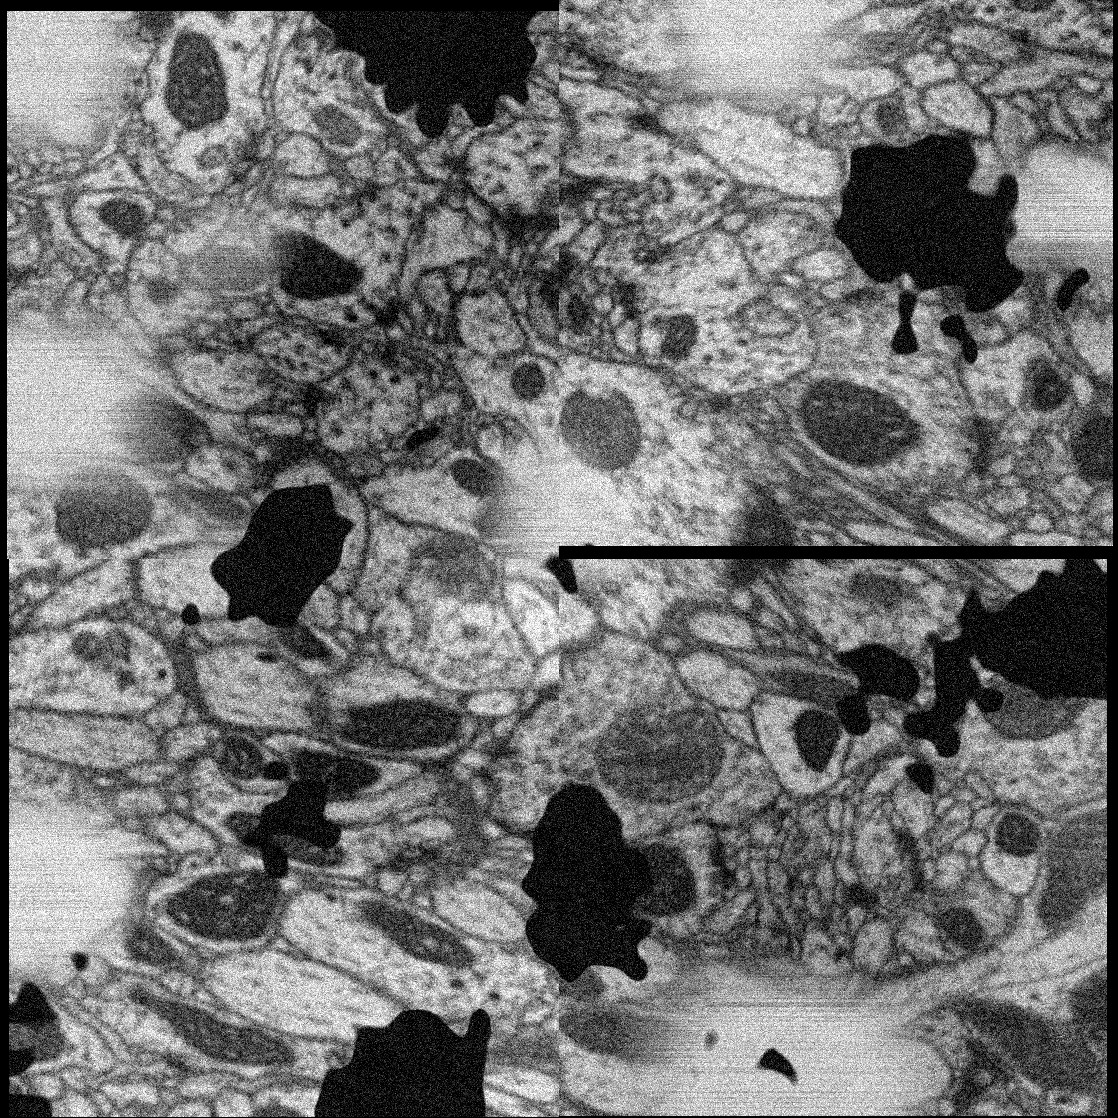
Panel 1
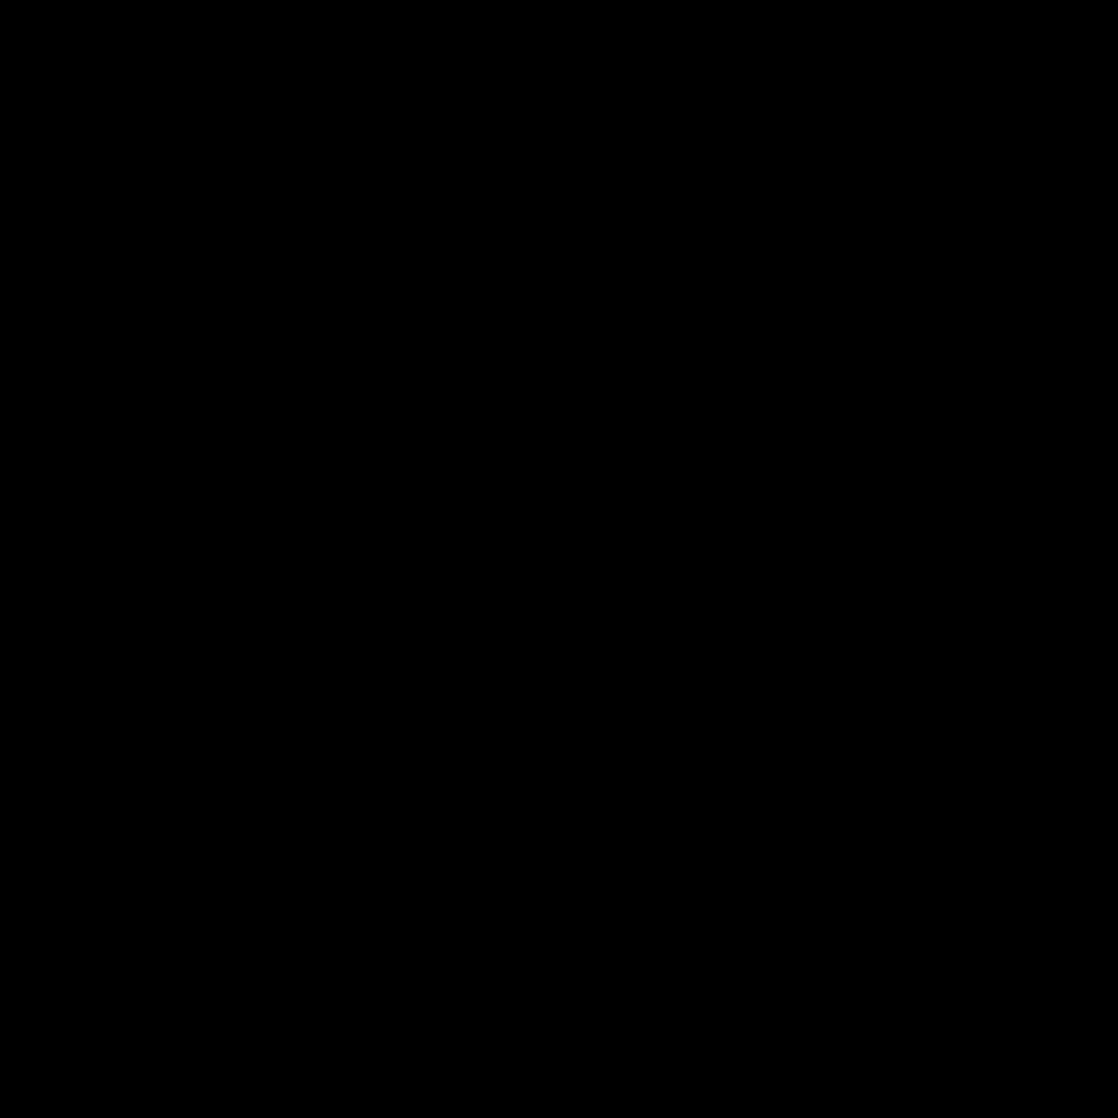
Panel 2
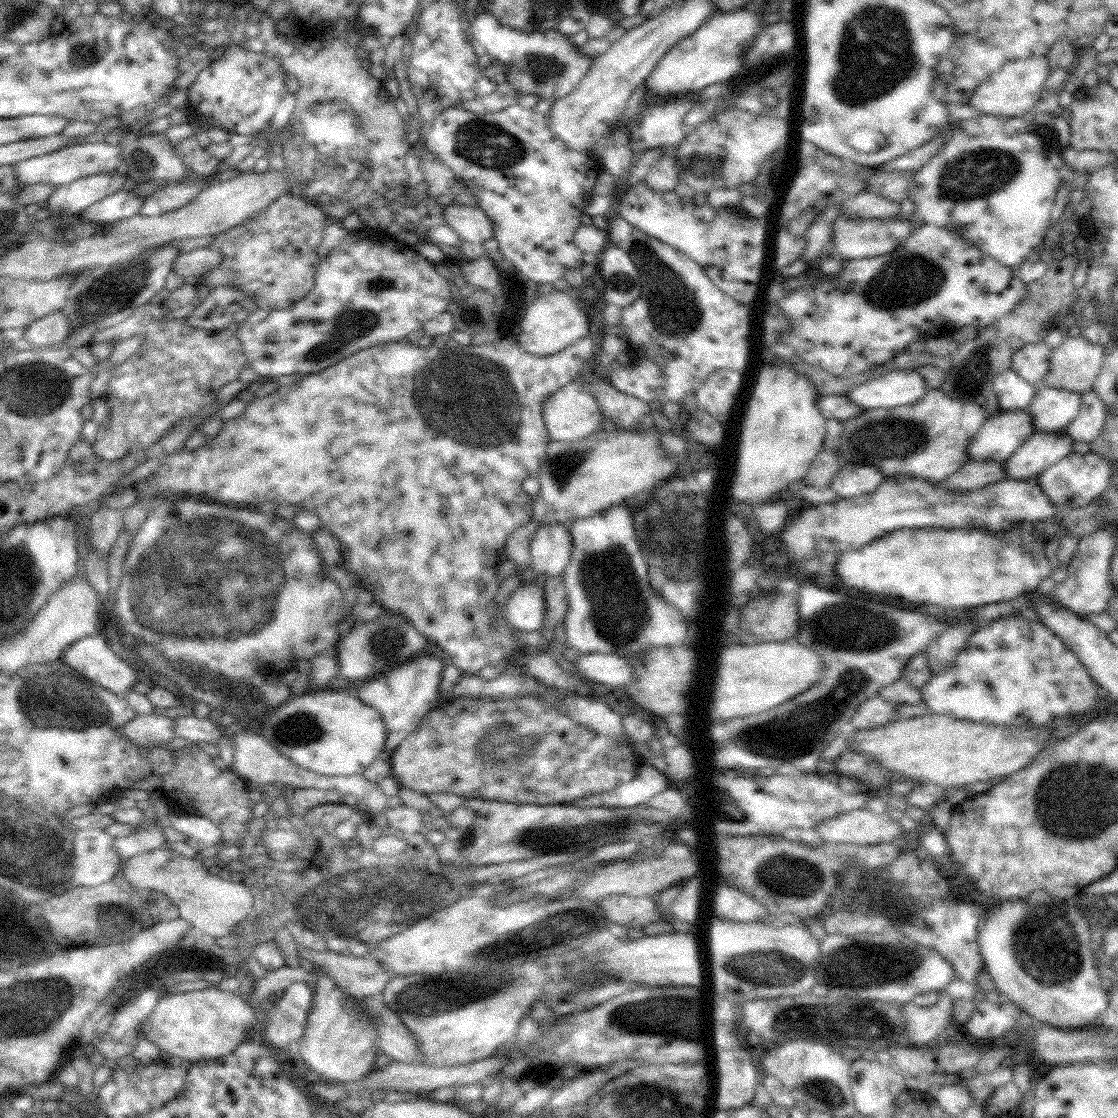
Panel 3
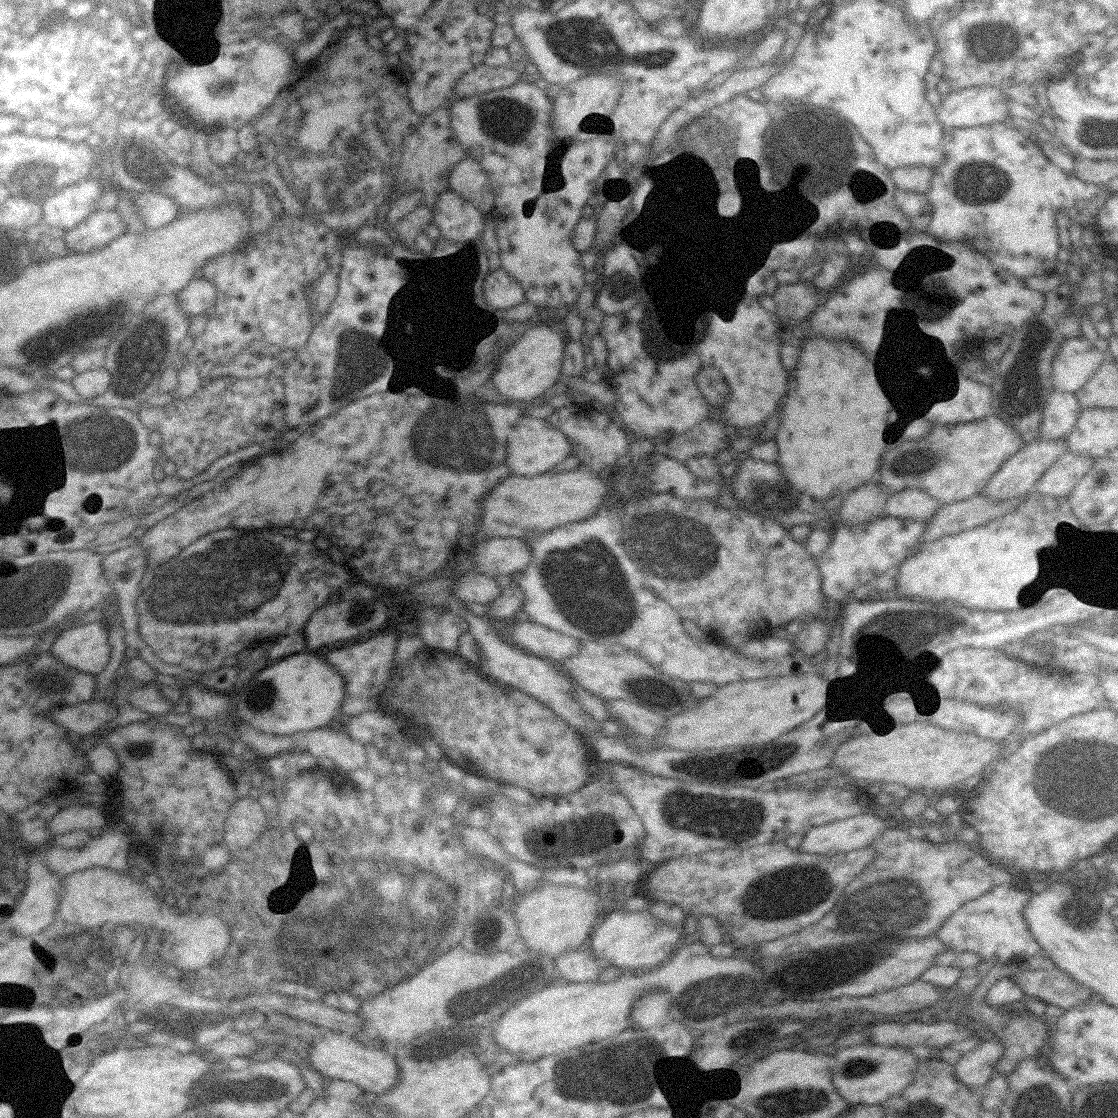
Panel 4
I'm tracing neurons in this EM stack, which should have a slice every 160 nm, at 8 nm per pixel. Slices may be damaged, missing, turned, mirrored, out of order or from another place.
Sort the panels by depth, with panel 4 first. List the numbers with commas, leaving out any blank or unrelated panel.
4, 3, 1

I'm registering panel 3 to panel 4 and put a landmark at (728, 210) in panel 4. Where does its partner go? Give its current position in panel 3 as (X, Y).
(718, 222)

